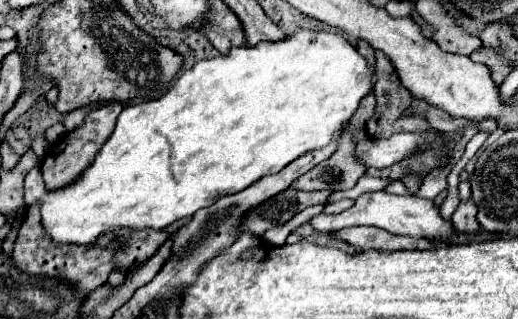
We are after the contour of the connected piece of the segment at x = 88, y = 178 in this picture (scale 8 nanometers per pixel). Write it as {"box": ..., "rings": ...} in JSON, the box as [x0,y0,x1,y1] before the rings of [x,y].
{"box":[24,30,374,246],"rings":[[[300,30],[292,36],[288,36],[284,42],[268,42],[268,44],[260,42],[260,46],[250,46],[250,48],[242,46],[242,48],[230,50],[230,54],[226,54],[226,56],[196,62],[190,70],[186,70],[176,80],[176,84],[164,96],[160,96],[156,100],[140,102],[140,104],[128,104],[120,112],[118,124],[116,124],[112,136],[104,142],[104,146],[100,148],[100,152],[92,160],[92,164],[72,184],[56,188],[56,190],[48,190],[44,180],[42,180],[40,168],[38,166],[32,168],[26,174],[26,180],[24,180],[24,202],[26,202],[26,206],[38,206],[40,208],[40,216],[42,216],[40,224],[46,230],[46,234],[52,238],[52,242],[56,242],[56,244],[86,246],[86,244],[92,244],[98,236],[108,234],[108,232],[118,230],[118,228],[162,230],[162,228],[170,226],[172,222],[176,222],[180,218],[192,216],[200,208],[212,206],[220,196],[236,194],[236,192],[248,188],[250,184],[254,184],[256,180],[260,180],[262,176],[278,174],[284,166],[288,166],[300,154],[306,154],[308,150],[316,150],[316,148],[326,146],[330,142],[332,134],[336,130],[342,130],[342,124],[354,116],[358,102],[372,90],[372,86],[374,86],[374,70],[368,68],[366,60],[358,54],[358,50],[350,42],[346,42],[346,38],[340,36],[340,34]]]}

